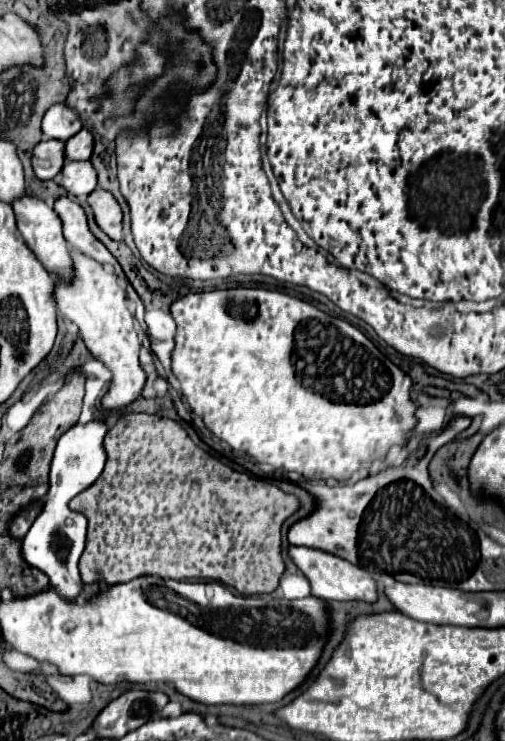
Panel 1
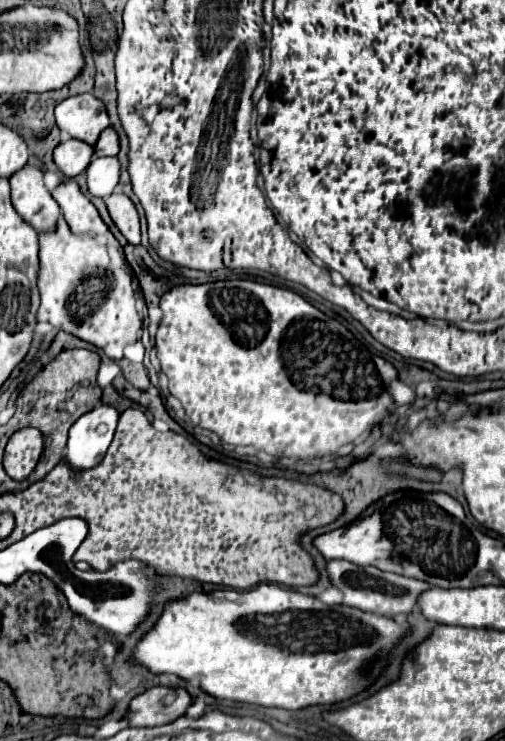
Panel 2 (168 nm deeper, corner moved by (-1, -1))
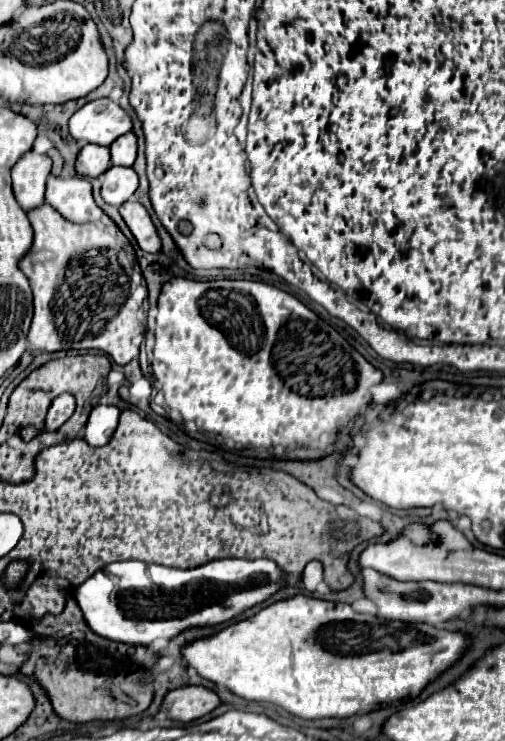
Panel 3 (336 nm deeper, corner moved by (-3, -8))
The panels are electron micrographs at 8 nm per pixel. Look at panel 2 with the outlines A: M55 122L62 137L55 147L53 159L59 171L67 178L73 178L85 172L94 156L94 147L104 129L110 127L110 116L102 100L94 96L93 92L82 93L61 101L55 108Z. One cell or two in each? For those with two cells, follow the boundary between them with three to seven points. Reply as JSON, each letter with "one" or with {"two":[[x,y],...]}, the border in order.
{"A":{"two":[[64,138],[79,138],[92,145]]}}

